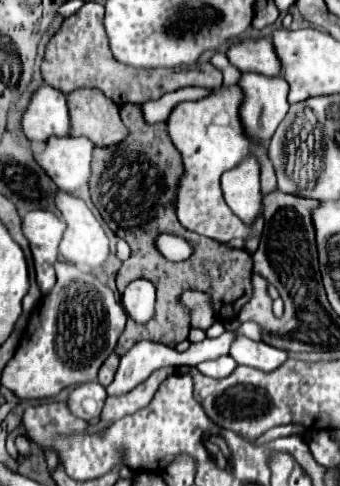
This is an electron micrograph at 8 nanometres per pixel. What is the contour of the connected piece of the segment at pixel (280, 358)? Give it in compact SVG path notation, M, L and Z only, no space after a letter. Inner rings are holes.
M237 334L235 340L231 342L229 356L233 356L237 364L251 366L251 368L257 368L257 370L263 370L263 372L275 370L287 360L285 350L273 348L265 342L255 342L255 340L245 338L241 334Z

